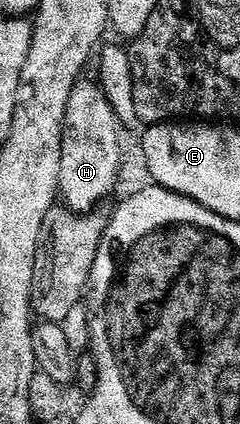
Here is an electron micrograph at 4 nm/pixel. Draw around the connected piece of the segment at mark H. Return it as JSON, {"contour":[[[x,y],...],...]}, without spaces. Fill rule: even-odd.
{"contour":[[[81,82],[74,87],[61,127],[57,190],[60,203],[68,211],[78,214],[92,213],[96,209],[93,207],[116,186],[117,175],[121,172],[117,116],[102,89],[96,83],[93,84]]]}

